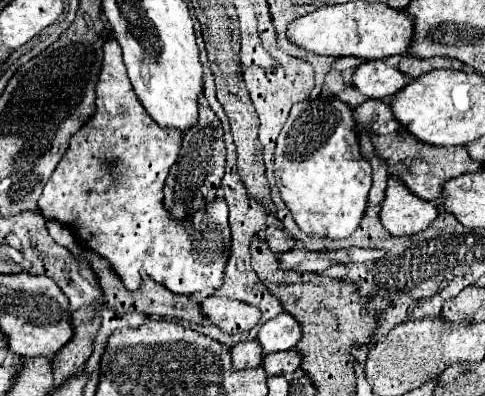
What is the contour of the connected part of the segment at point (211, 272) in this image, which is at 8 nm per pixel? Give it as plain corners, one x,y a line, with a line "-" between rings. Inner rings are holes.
108,39
104,43
104,69
100,73
100,85
96,87
96,95
98,95
98,99
96,99
96,115
88,121
88,125
84,125
84,129
80,129
80,133
76,133
76,137
72,137
68,151
60,159
56,171
50,177
50,181
44,185
44,191
42,191
40,199
38,199
38,211
42,213
42,217
46,221
58,221
60,225
70,227
84,247
90,247
94,253
98,253
102,259
106,259
108,267
122,279
122,283
124,283
124,287
128,291
140,289
142,273
146,273
152,281
162,283
166,289
170,289
172,293
178,293
178,295
192,295
192,293
198,293
198,291
204,291
204,289
218,289
224,283
224,269
226,269
226,263
228,263
228,257
230,257
230,245
232,245
232,235
230,235
230,225
228,225
228,205
226,205
224,197
216,197
216,199
208,201
204,209
198,209
198,213
192,213
184,221
172,219
168,215
168,211
164,209
164,203
162,203
164,201
162,189
164,189
164,181
168,177
168,171
170,171
170,167
176,161
176,153
180,151
182,135
180,135
178,129
162,129
146,113
146,109
140,105
140,101
138,101
138,97
136,97
136,93
134,93
134,89
130,85
130,79
126,75
126,67
122,63
122,49
120,49
120,45
114,39

